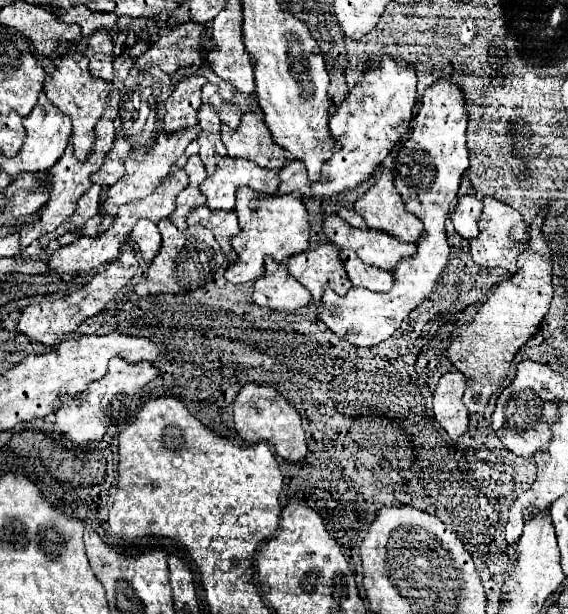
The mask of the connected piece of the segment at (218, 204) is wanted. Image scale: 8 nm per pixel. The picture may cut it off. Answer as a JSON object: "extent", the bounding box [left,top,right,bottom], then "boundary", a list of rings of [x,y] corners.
{"extent":[201,158,277,210],"boundary":[[[217,158],[217,170],[207,176],[201,184],[201,192],[207,196],[209,210],[235,210],[235,192],[237,188],[247,186],[261,194],[277,192],[277,172],[255,166],[245,158]]]}

